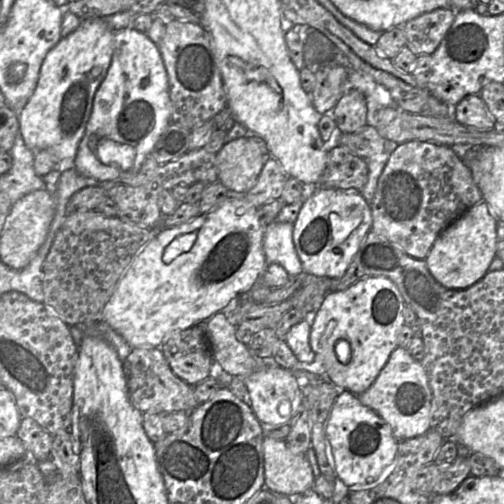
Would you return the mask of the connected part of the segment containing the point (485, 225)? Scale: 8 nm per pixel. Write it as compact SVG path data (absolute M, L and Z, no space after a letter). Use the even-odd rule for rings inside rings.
M482 201L449 225L439 235L425 259L433 278L450 290L464 290L480 281L489 272L489 266L496 257L496 223L497 219L489 206Z

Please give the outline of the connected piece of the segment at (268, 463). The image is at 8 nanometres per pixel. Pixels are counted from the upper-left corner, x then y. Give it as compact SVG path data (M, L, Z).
M263 439L265 488L275 494L297 497L312 489L314 475L306 455L294 453L286 441Z

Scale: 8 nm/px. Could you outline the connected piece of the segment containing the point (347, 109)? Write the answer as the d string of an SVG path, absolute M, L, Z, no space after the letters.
M347 90L332 110L332 118L340 133L360 131L367 125L367 103L358 90Z

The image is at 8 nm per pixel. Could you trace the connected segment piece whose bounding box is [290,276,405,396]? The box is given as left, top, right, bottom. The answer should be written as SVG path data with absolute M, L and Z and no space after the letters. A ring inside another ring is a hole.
M368 277L362 279L345 290L329 292L310 319L309 344L315 354L312 363L300 363L290 371L306 370L318 376L325 376L338 390L350 391L354 395L366 391L375 381L382 368L386 365L391 353L398 347L398 336L405 325L403 308L404 300L393 281L386 277ZM345 339L351 346L352 356L347 364L339 362L335 355L335 344Z

